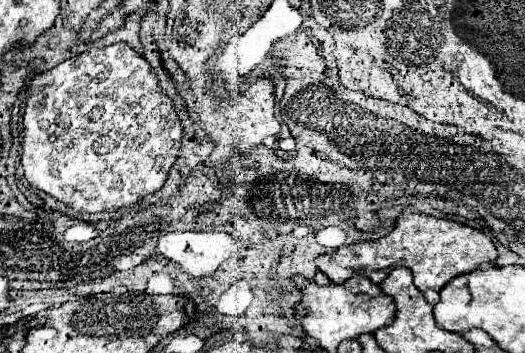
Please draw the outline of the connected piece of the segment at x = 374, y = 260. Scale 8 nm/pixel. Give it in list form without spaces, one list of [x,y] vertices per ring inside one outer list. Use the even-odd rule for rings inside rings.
[[[402,212],[398,216],[394,228],[386,236],[382,236],[378,240],[354,242],[354,244],[338,248],[334,252],[322,254],[316,258],[316,266],[336,284],[352,278],[352,274],[362,274],[362,276],[370,278],[372,282],[380,284],[392,268],[408,266],[414,274],[414,284],[420,292],[426,292],[428,288],[440,292],[440,288],[448,280],[452,280],[458,274],[472,272],[480,264],[492,262],[496,258],[496,254],[498,254],[496,246],[480,230],[474,230],[466,224],[444,220],[444,218]]]

